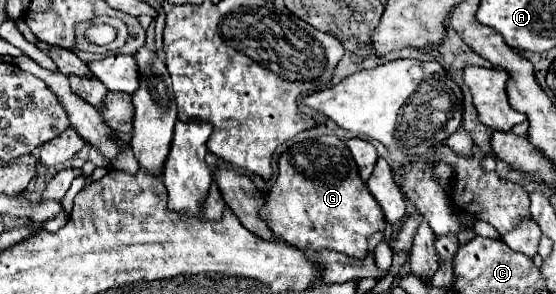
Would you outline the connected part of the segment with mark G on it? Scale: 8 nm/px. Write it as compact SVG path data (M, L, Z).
M321 136L321 138L315 138L315 140L301 140L301 142L295 142L293 146L289 146L285 152L281 152L279 156L279 176L275 180L275 184L271 186L271 190L267 192L267 198L265 198L265 204L263 208L259 210L261 218L267 222L267 226L273 230L273 234L281 240L285 240L287 244L291 246L299 246L301 250L335 250L335 252L343 252L347 254L349 258L365 258L367 256L367 240L373 232L383 232L385 230L385 222L383 222L383 210L375 198L371 198L365 182L359 178L359 172L357 172L357 166L355 166L355 160L351 156L351 152L347 150L347 146L337 138L337 136Z

